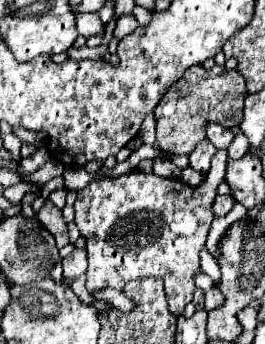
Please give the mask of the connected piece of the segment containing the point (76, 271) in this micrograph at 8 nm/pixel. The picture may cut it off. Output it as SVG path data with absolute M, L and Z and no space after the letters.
M74 248L74 252L70 256L64 258L64 278L66 280L74 280L78 278L80 274L86 272L86 248Z

